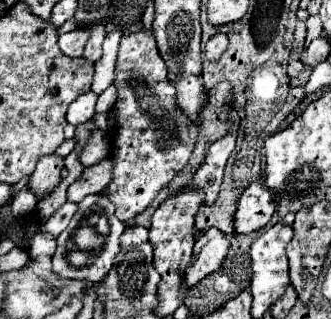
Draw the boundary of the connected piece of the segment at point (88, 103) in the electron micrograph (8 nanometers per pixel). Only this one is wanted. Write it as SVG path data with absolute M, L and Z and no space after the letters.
M86 91L82 95L78 95L78 99L74 99L68 107L66 119L70 125L80 125L86 123L88 119L94 117L94 105L96 105L98 95L94 91Z

